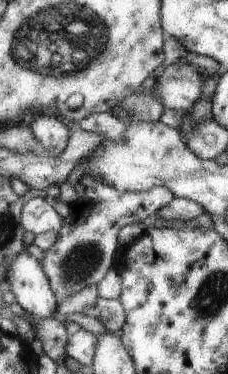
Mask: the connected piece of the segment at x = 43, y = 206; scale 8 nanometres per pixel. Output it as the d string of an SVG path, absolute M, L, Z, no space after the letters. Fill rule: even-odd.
M30 198L21 206L20 224L24 230L41 231L60 228L62 217L52 207L51 203L42 198Z

